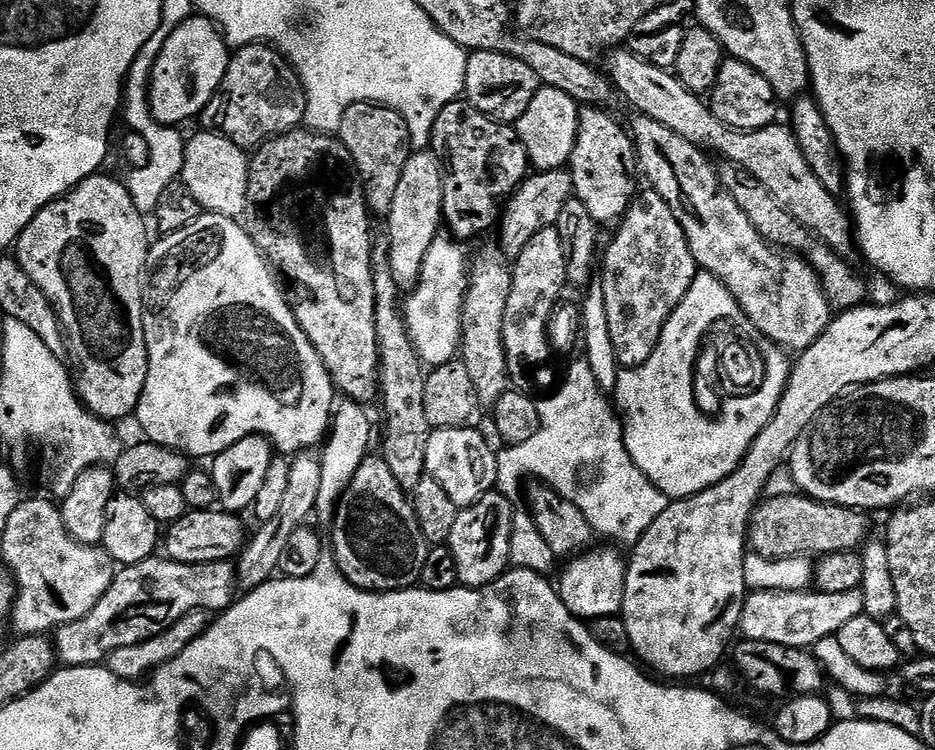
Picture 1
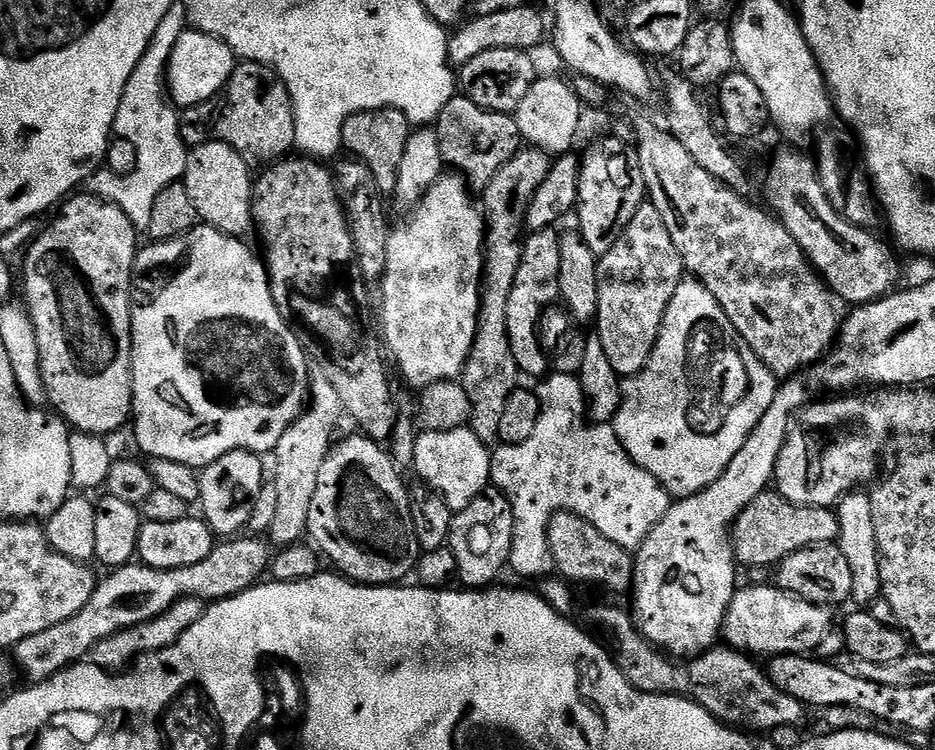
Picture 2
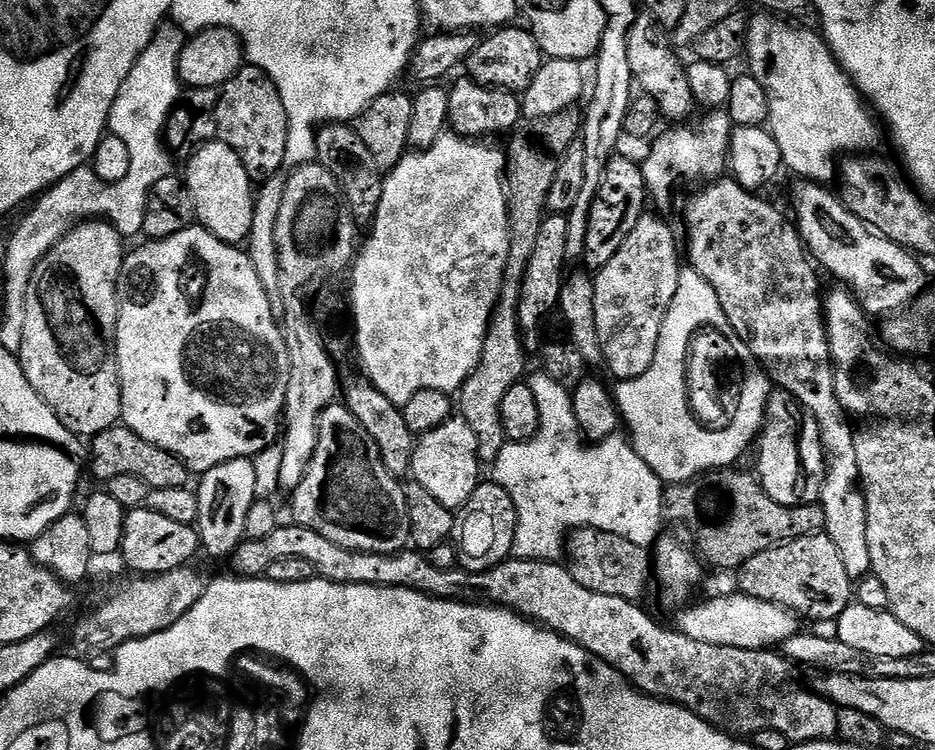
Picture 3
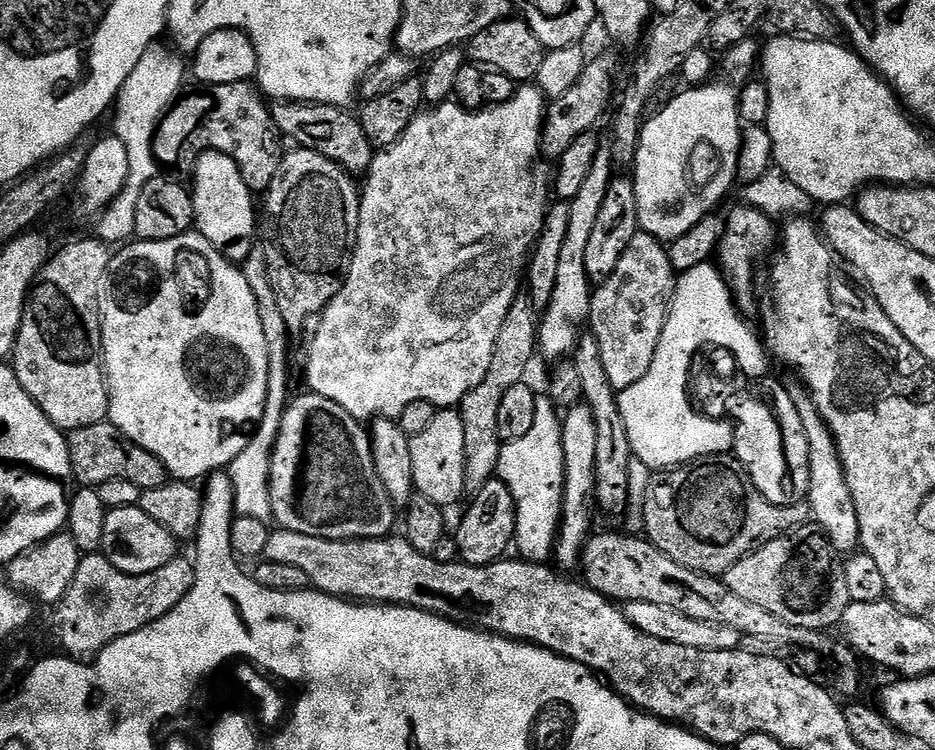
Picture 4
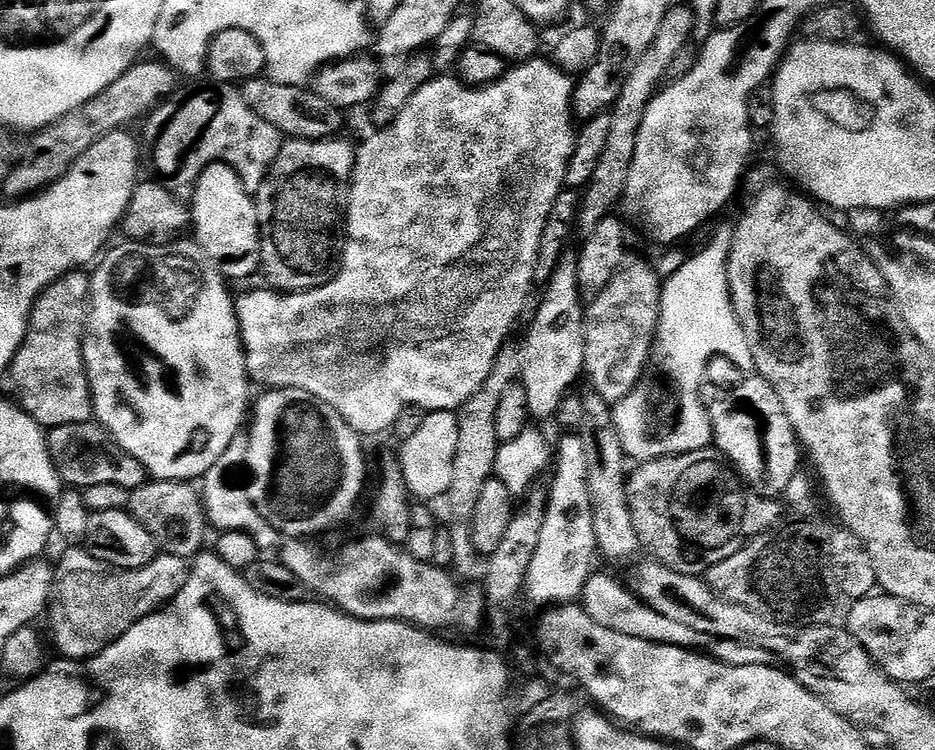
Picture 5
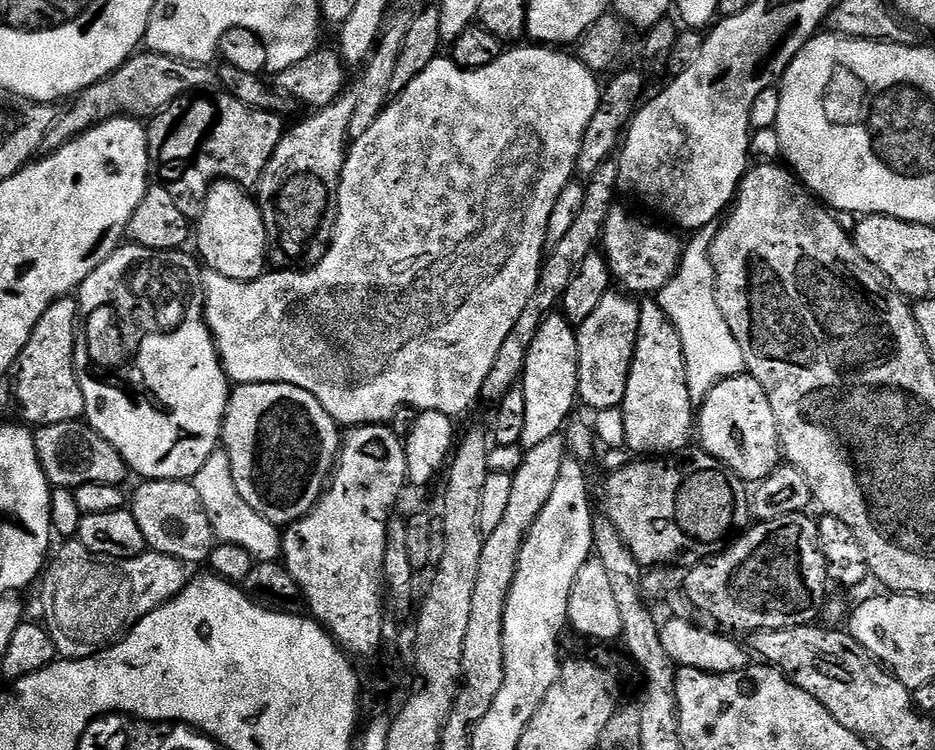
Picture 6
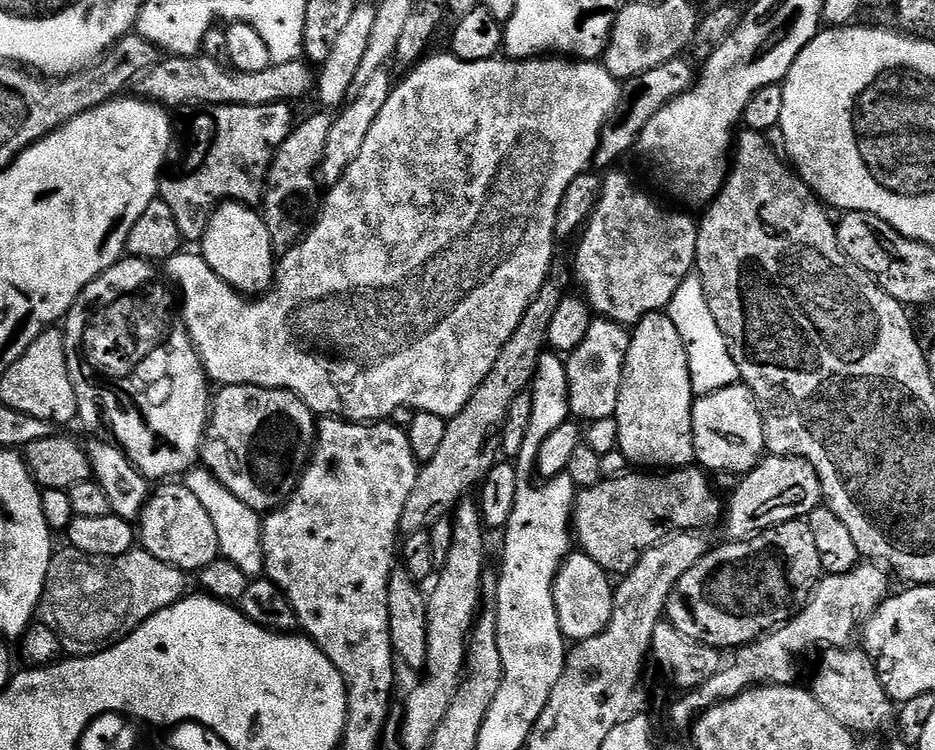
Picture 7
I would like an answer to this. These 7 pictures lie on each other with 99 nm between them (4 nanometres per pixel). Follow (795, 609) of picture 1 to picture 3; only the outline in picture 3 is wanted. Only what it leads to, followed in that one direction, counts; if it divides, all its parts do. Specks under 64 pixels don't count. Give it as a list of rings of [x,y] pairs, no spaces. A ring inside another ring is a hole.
[[[735,595],[716,596],[713,600],[698,604],[694,608],[685,607],[677,615],[681,616],[674,621],[675,627],[682,634],[686,634],[686,638],[694,638],[694,642],[710,642],[710,646],[730,646],[755,652],[787,645],[788,641],[801,631],[801,617],[790,609],[778,606],[774,602],[762,602],[762,598]]]

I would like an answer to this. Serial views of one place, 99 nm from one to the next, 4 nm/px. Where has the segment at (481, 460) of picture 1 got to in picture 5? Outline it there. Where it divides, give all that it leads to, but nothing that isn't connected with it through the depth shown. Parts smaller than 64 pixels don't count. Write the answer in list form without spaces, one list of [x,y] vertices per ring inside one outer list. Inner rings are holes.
[[[428,412],[422,427],[411,438],[399,445],[398,455],[402,472],[406,474],[406,486],[413,497],[420,502],[433,502],[447,497],[450,478],[454,474],[454,453],[458,451],[458,422],[456,412]]]

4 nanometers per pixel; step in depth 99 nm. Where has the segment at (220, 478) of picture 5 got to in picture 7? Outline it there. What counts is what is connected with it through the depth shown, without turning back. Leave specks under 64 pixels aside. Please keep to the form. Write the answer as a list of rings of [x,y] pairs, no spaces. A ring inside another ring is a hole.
[[[193,466],[183,473],[182,483],[190,489],[198,502],[205,508],[206,514],[210,514],[214,521],[214,530],[218,533],[218,546],[220,547],[221,557],[234,566],[249,578],[260,578],[264,576],[264,551],[262,550],[262,523],[261,513],[256,512],[242,498],[234,498],[218,478],[203,466]]]

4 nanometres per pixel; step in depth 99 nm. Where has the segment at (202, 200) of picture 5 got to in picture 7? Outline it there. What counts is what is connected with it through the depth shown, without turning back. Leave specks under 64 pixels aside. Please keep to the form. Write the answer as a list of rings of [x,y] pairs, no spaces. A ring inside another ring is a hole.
[[[225,202],[213,212],[202,241],[204,261],[231,286],[249,298],[255,298],[272,287],[276,278],[276,264],[272,251],[270,231],[263,215],[255,207]]]

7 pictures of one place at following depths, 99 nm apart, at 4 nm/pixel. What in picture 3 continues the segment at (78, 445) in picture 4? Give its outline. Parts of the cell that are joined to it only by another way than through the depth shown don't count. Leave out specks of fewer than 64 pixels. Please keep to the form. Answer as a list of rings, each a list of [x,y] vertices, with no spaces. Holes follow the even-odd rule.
[[[117,426],[91,437],[90,444],[92,472],[100,482],[118,478],[118,474],[130,474],[130,478],[142,478],[142,482],[150,490],[178,490],[189,487],[190,469],[177,456],[146,442],[146,438],[134,434],[127,426]]]

